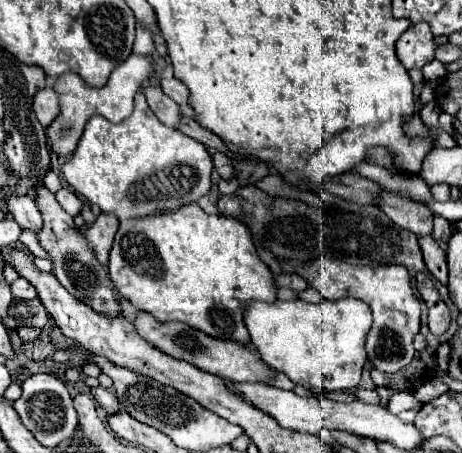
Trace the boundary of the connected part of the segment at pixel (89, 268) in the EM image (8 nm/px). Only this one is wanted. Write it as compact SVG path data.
M36 188L34 190L34 202L38 210L42 212L44 226L38 233L38 240L41 246L54 258L54 274L58 282L78 300L82 300L86 306L96 310L98 314L106 316L120 316L120 306L114 298L114 286L108 278L106 268L100 266L96 260L92 248L84 240L84 234L80 234L72 222L72 216L68 216L62 206L58 206L54 194L46 188Z

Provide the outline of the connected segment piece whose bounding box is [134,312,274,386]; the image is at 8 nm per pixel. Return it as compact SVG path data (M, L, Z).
M140 312L136 322L134 322L138 334L148 340L152 346L156 346L158 350L170 354L176 360L184 360L208 374L216 374L228 382L234 384L266 384L270 386L270 380L274 378L274 370L262 362L262 358L258 356L258 352L248 346L248 344L240 344L234 340L220 340L220 338L212 338L200 330L190 328L184 322L158 322L154 316L150 316L148 312Z

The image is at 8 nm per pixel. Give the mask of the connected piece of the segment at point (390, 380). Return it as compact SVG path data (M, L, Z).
M421 300L421 324L420 333L426 334L428 348L424 352L418 352L414 358L414 364L410 364L410 368L406 368L404 372L396 372L396 376L384 376L384 372L372 370L372 380L376 386L392 386L392 388L400 388L400 390L410 386L412 390L416 390L422 382L428 382L434 378L436 348L442 342L442 338L428 332L427 306L423 300Z

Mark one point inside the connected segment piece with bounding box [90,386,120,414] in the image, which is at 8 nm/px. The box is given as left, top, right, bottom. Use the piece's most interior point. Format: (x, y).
(106, 399)

